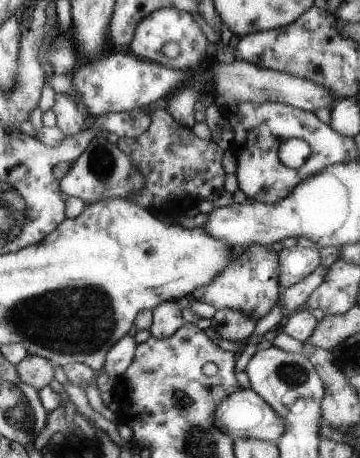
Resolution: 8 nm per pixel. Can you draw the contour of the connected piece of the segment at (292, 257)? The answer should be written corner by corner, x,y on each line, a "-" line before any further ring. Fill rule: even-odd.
296,246
289,249
278,248
281,260
280,284
283,293
288,287
292,287
302,281
306,275
310,275
318,265
321,265
320,248
304,248

